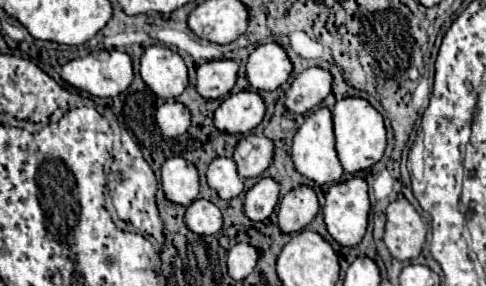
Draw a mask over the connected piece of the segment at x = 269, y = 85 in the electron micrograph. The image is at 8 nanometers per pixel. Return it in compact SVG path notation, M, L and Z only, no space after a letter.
M277 41L259 45L247 61L247 79L257 91L273 91L283 85L293 71L285 47Z

